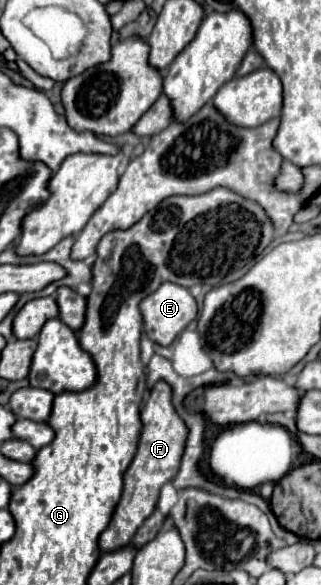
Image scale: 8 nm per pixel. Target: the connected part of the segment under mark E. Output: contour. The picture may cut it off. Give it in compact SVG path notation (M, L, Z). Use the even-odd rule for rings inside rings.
M163 283L141 301L145 333L153 343L171 345L175 337L197 317L197 303L189 289Z

